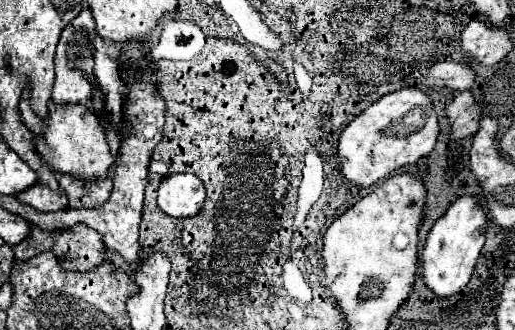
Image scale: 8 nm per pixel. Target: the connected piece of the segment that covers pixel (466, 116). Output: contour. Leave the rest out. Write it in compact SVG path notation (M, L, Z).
M461 91L453 97L451 103L447 103L447 117L451 121L451 137L463 139L471 137L479 131L479 119L481 119L481 107L475 103L471 91Z

